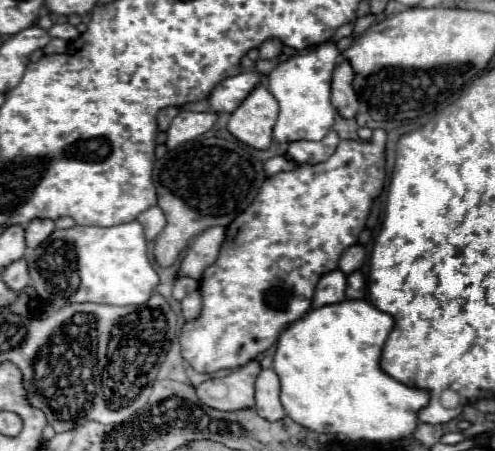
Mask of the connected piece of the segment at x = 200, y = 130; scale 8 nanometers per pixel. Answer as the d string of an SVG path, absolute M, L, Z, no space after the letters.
M180 111L172 125L166 131L166 147L174 149L180 143L192 141L200 135L204 135L216 121L214 113L188 113L188 111Z

